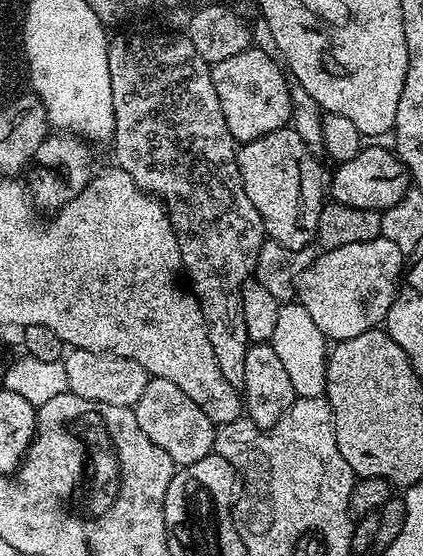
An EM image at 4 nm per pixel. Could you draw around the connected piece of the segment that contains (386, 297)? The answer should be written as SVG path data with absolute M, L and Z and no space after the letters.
M381 235L372 242L352 242L352 246L327 248L321 254L315 255L308 270L304 270L300 278L296 300L304 306L304 310L308 310L312 322L320 326L327 341L337 342L356 338L356 334L364 334L385 321L396 295L396 285L403 276L404 254L394 242Z

